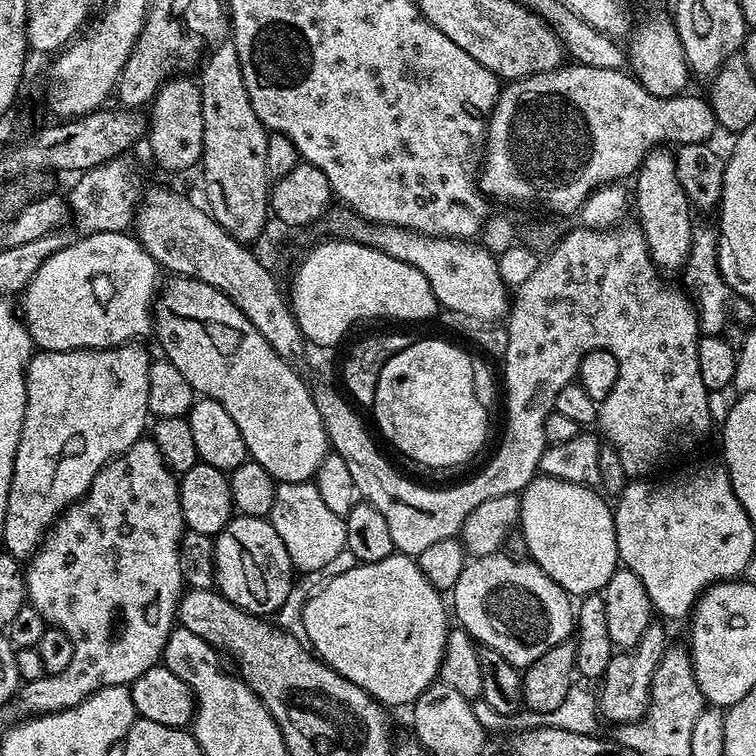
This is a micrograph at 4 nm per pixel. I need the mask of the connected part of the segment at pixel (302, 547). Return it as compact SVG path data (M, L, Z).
M277 483L274 506L267 519L272 521L274 530L278 530L278 538L282 538L282 543L286 545L286 554L290 554L290 562L297 573L319 570L339 552L345 551L345 517L334 514L334 510L326 507L326 502L322 502L322 494L318 494L315 483Z

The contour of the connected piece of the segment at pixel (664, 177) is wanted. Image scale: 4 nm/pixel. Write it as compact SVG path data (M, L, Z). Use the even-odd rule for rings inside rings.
M667 147L651 148L644 156L639 168L634 173L634 216L646 238L648 253L661 273L679 273L683 269L690 254L690 242L694 221L694 209L688 200L686 190L682 190L682 182L678 182L676 157Z

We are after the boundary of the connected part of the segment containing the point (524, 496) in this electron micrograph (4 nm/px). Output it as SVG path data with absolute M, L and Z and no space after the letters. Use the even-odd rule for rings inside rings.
M543 474L528 483L519 498L518 528L524 531L524 544L532 563L573 598L603 593L620 564L614 512L609 501L596 488Z

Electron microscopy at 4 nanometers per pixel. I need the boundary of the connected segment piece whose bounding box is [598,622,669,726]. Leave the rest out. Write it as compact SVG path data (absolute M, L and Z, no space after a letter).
M654 622L635 646L617 651L610 658L610 666L606 666L606 674L599 685L600 690L598 689L599 715L605 721L608 719L609 725L634 723L647 712L652 695L652 680L658 676L658 669L669 647L663 626L665 627L663 623Z

